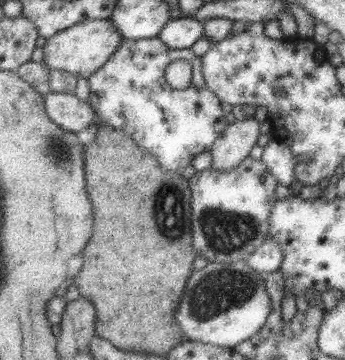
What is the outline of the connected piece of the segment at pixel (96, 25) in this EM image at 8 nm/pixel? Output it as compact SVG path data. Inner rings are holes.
M109 19L86 20L47 38L42 47L41 63L44 63L48 69L58 69L87 80L113 55L113 51L121 45L121 41L123 38L117 34L117 29L112 26Z

